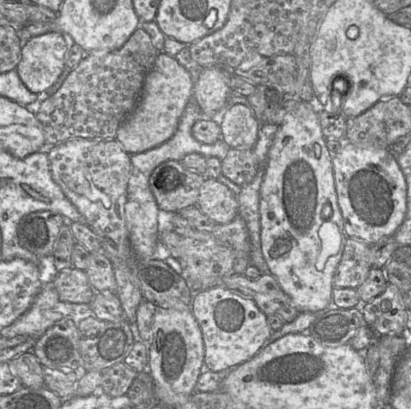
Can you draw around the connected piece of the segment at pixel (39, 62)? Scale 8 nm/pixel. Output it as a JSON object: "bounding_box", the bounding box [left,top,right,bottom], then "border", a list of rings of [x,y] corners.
{"bounding_box":[16,32,70,94],"border":[[[48,32],[23,43],[16,70],[23,84],[38,94],[51,87],[64,71],[70,42],[60,32]]]}

